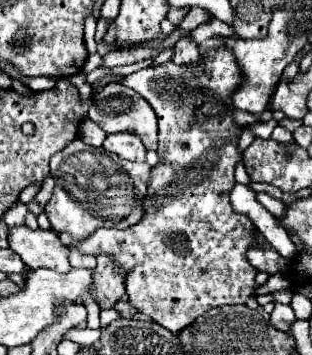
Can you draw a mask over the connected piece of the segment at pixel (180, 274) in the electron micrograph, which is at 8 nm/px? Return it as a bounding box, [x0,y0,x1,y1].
[81,47,257,333]

